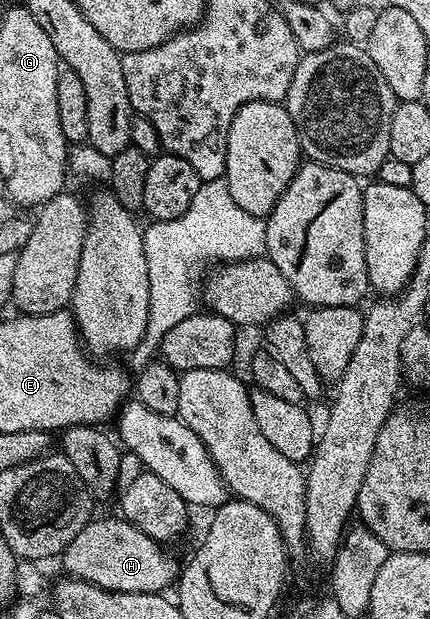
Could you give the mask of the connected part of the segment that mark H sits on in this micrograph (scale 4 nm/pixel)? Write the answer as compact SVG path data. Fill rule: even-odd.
M112 514L108 520L91 519L81 534L69 542L61 554L61 561L68 577L96 584L110 592L163 594L170 584L172 587L176 583L181 571L180 565L175 565L174 558L163 548L166 547L160 541L149 538L149 534L141 534L137 526Z

